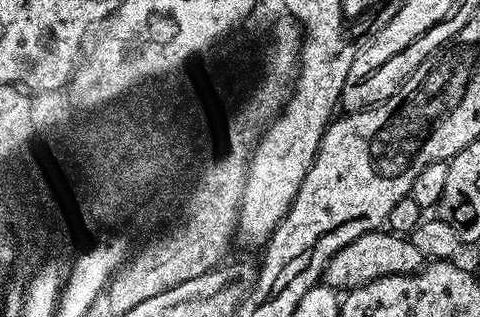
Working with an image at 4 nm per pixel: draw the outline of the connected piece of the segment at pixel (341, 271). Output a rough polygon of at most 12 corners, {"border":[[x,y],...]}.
{"border":[[380,229],[349,241],[322,282],[343,293],[424,263],[410,238]]}

